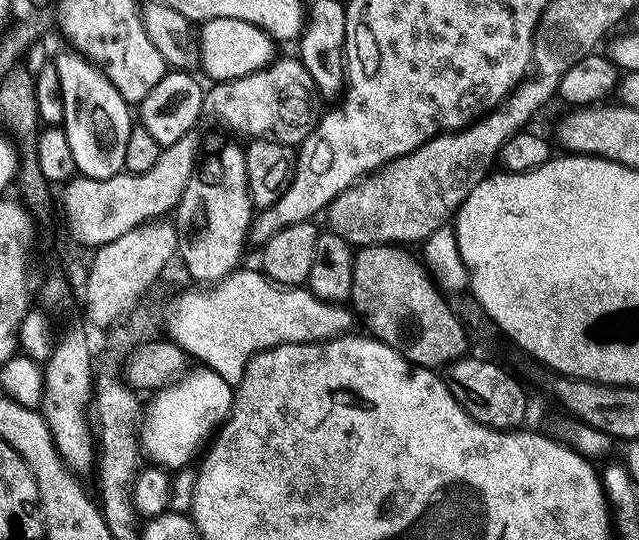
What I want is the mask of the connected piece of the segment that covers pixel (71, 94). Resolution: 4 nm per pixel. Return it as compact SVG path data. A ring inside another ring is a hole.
M64 49L54 60L60 75L60 92L64 106L63 129L70 141L70 154L79 174L91 179L114 177L124 171L126 141L134 126L134 111L118 89L95 63L75 49Z

